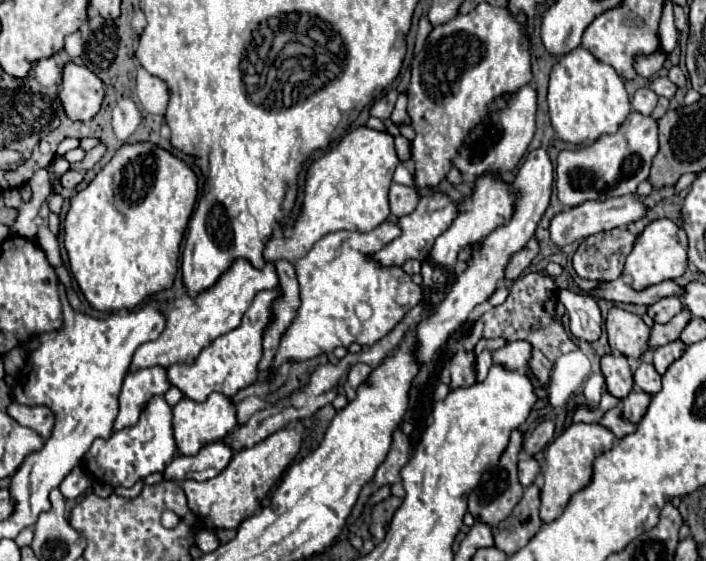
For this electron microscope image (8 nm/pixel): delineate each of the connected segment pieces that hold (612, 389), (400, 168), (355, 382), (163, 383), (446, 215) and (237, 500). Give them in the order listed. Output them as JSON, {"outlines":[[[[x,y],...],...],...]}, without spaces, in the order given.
{"outlines":[[[[612,353],[612,355],[602,357],[602,375],[606,379],[608,393],[614,395],[616,399],[628,397],[628,393],[634,389],[628,359],[620,357],[620,353]]],[[[401,162],[397,166],[397,168],[393,174],[393,181],[400,183],[400,184],[414,187],[414,180],[413,180],[412,173]]],[[[354,365],[348,373],[348,381],[344,385],[344,391],[346,391],[346,397],[348,401],[354,401],[356,399],[356,389],[370,377],[372,373],[372,367],[370,365]]],[[[146,367],[128,371],[122,383],[122,391],[118,395],[120,413],[114,421],[114,429],[122,429],[136,423],[136,413],[140,413],[140,405],[148,401],[148,397],[164,395],[170,389],[166,367]]],[[[432,189],[428,195],[420,197],[420,203],[418,203],[418,207],[416,207],[414,213],[410,213],[406,217],[394,219],[398,223],[400,231],[402,231],[400,237],[396,237],[388,245],[384,245],[380,251],[372,253],[370,259],[376,261],[376,263],[380,263],[380,265],[384,265],[384,267],[392,267],[392,265],[402,267],[408,259],[416,259],[416,261],[428,259],[432,263],[432,267],[436,269],[436,263],[430,259],[430,249],[434,245],[434,239],[438,235],[442,235],[454,223],[456,217],[458,217],[458,201],[454,201],[446,193],[440,193],[438,189]]],[[[296,423],[292,429],[280,429],[254,447],[238,451],[220,475],[206,481],[182,481],[182,489],[186,493],[190,509],[210,527],[236,529],[248,515],[260,511],[260,501],[270,493],[270,489],[282,477],[282,471],[286,471],[286,467],[298,455],[302,435],[302,423]]]]}

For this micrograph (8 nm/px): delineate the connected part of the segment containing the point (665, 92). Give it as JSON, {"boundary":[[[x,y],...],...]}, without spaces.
{"boundary":[[[656,77],[656,79],[652,79],[650,89],[652,89],[656,95],[662,95],[662,97],[666,97],[666,99],[672,101],[678,87],[676,87],[668,77]]]}

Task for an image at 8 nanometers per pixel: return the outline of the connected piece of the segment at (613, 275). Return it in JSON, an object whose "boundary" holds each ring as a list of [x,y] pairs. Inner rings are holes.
{"boundary":[[[614,229],[590,235],[574,253],[574,271],[590,281],[614,281],[622,275],[624,261],[636,243],[628,229]]]}

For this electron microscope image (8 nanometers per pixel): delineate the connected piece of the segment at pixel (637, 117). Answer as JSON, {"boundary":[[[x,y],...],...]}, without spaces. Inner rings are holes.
{"boundary":[[[632,111],[624,125],[614,135],[604,135],[594,145],[578,151],[562,151],[556,167],[556,189],[562,205],[576,207],[584,201],[604,201],[610,197],[634,193],[638,183],[648,179],[652,159],[658,151],[658,123],[650,115]],[[626,159],[636,161],[636,171],[622,177],[622,165]]]}

